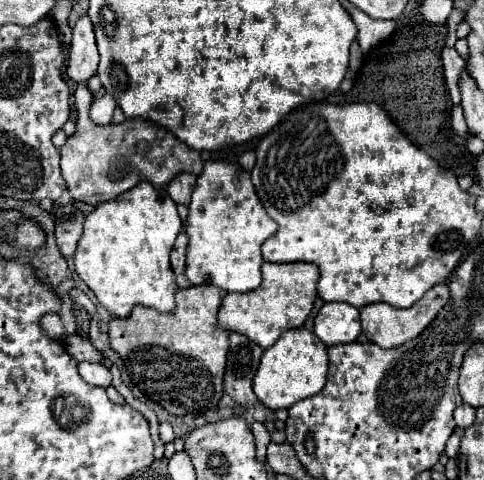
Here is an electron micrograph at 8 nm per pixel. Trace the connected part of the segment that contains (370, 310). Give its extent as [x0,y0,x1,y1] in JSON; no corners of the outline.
[361,284,451,348]

